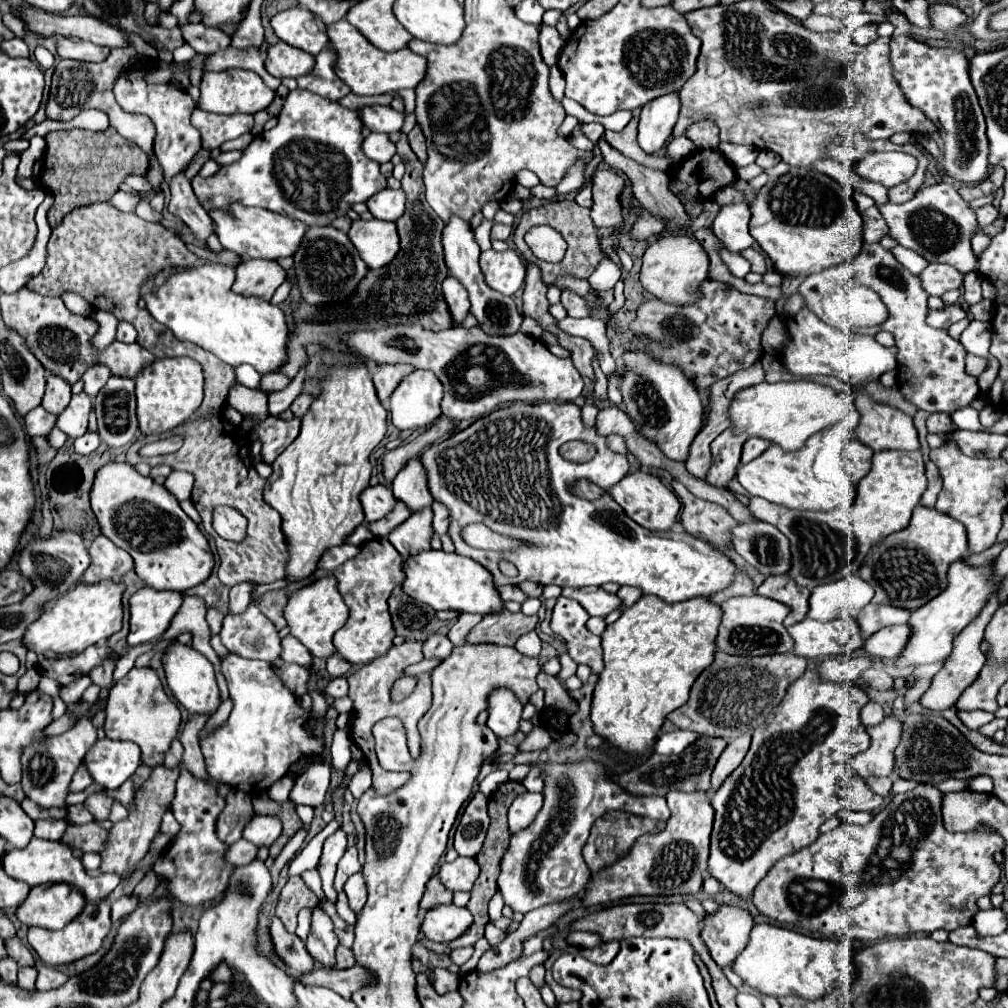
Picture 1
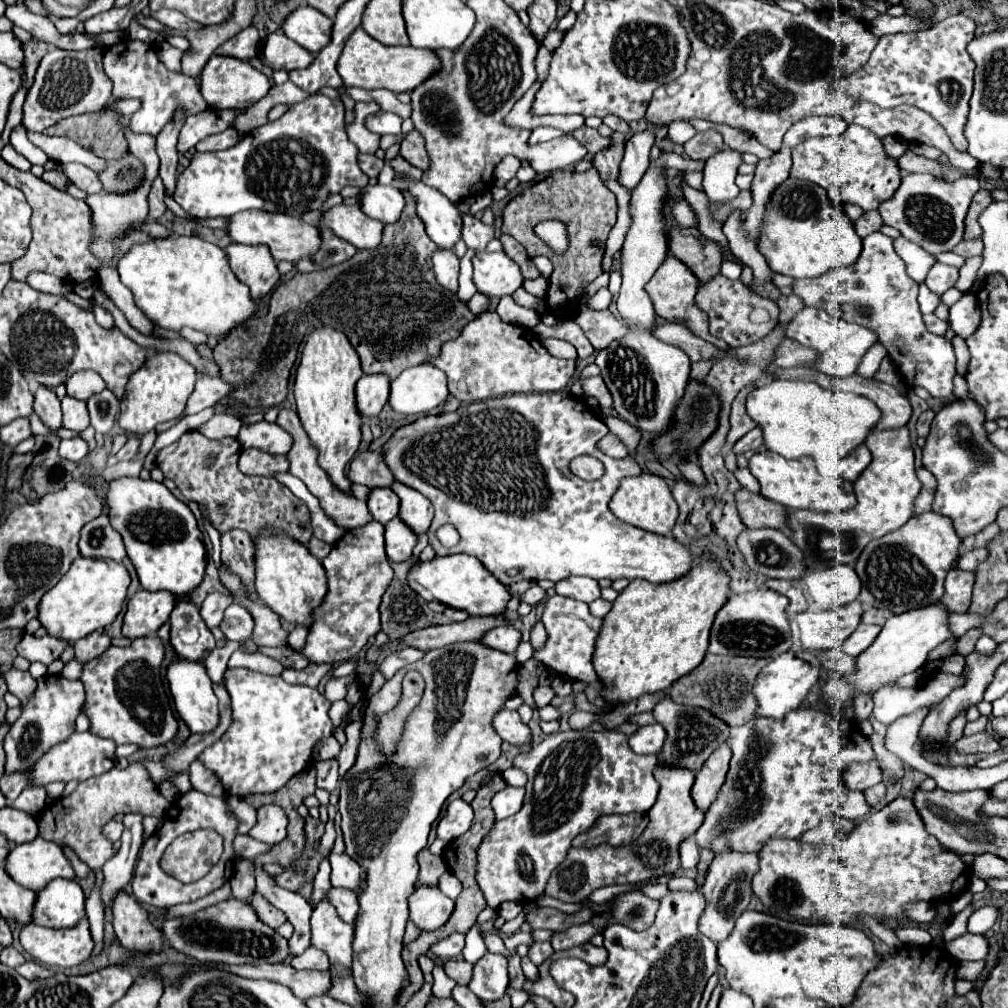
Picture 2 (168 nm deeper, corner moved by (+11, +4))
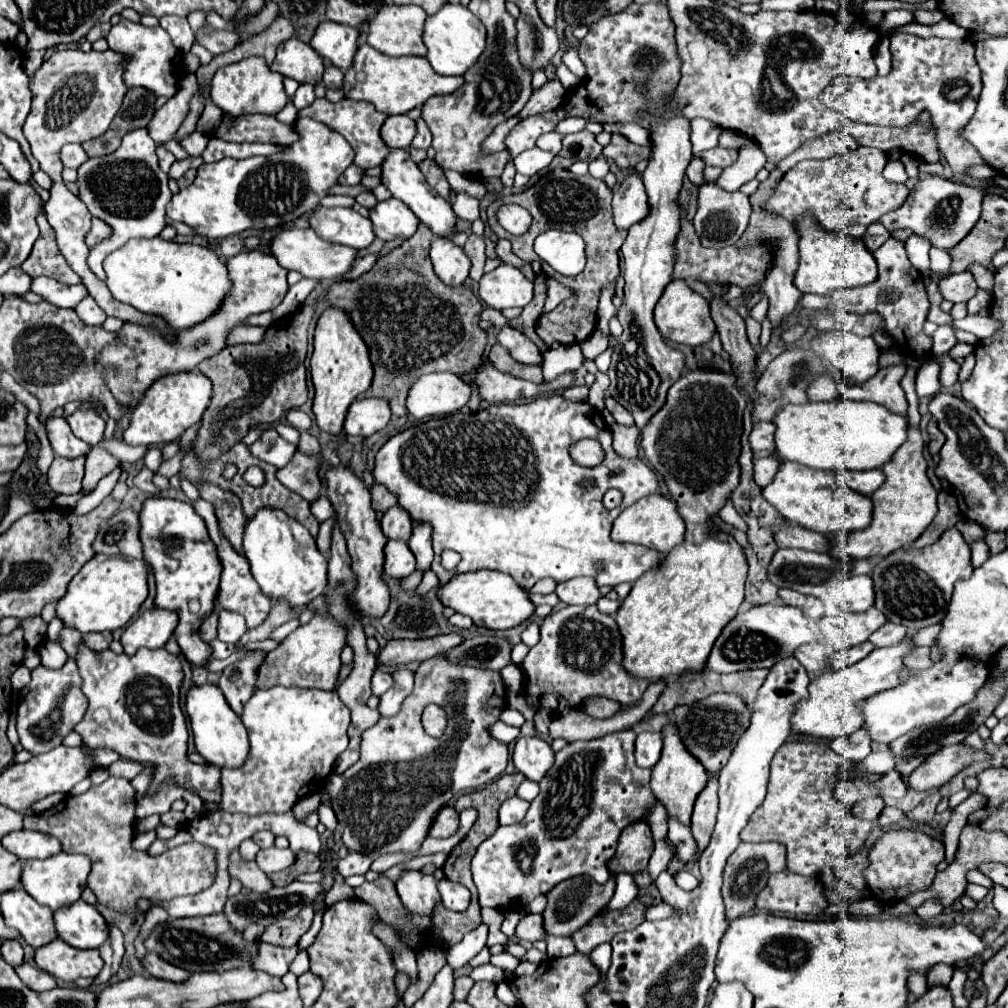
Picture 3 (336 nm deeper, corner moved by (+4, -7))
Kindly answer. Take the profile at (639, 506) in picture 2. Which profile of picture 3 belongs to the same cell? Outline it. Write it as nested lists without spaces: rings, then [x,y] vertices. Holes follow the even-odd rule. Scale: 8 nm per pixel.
[[[651,494],[647,498],[641,498],[639,502],[623,510],[619,518],[613,522],[613,532],[611,532],[611,538],[615,542],[641,544],[647,548],[655,548],[657,552],[663,552],[663,554],[667,554],[671,548],[681,544],[683,536],[685,536],[685,522],[677,514],[675,502],[671,502],[669,498],[663,498],[661,494]]]

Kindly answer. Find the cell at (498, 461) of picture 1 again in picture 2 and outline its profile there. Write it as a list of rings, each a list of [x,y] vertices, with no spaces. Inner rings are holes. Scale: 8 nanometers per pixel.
[[[560,391],[560,393],[530,393],[530,395],[504,395],[504,397],[494,397],[494,399],[488,399],[488,401],[480,401],[480,403],[472,403],[472,405],[460,405],[454,413],[442,413],[442,415],[432,415],[432,417],[422,417],[402,429],[398,429],[390,441],[384,445],[384,459],[388,463],[388,467],[392,469],[394,477],[420,491],[422,495],[426,495],[432,505],[434,505],[434,519],[432,519],[432,525],[428,529],[428,539],[430,539],[430,545],[436,549],[436,555],[452,555],[452,553],[468,553],[472,557],[476,557],[478,553],[490,553],[490,555],[480,555],[480,563],[502,583],[502,585],[512,585],[516,581],[522,581],[522,579],[528,579],[528,581],[540,581],[540,579],[550,579],[550,581],[562,581],[566,577],[572,577],[572,575],[586,575],[586,577],[592,577],[592,579],[646,579],[650,583],[670,583],[670,581],[676,581],[680,579],[682,575],[686,575],[690,569],[692,569],[692,555],[690,555],[690,549],[686,545],[682,545],[678,539],[674,537],[666,537],[666,535],[656,535],[656,533],[650,533],[650,531],[644,531],[644,529],[638,529],[638,527],[632,527],[624,521],[620,521],[608,507],[608,495],[614,495],[616,487],[618,487],[618,481],[626,475],[636,475],[638,469],[636,469],[636,461],[628,455],[624,459],[612,459],[612,457],[606,457],[599,449],[596,449],[596,443],[602,435],[608,433],[608,427],[604,421],[600,421],[600,417],[594,413],[594,409],[584,403],[580,397],[576,395],[570,395],[568,391]],[[580,455],[588,455],[595,457],[604,463],[604,475],[596,481],[582,481],[578,477],[574,477],[568,469],[568,463],[570,459],[574,459]],[[444,523],[452,523],[456,525],[458,533],[460,533],[460,543],[456,547],[444,547],[442,543],[438,543],[438,537],[436,537],[436,529],[438,525],[444,525]],[[508,569],[518,569],[520,573],[518,575],[509,576],[506,575]]]

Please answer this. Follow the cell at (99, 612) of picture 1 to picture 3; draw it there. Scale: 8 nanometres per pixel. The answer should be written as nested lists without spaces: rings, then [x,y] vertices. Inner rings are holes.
[[[95,554],[87,564],[83,564],[79,574],[71,580],[67,594],[57,602],[57,616],[65,626],[73,626],[81,634],[113,632],[123,628],[137,614],[149,594],[147,576],[149,564],[143,558],[137,560],[123,554]]]

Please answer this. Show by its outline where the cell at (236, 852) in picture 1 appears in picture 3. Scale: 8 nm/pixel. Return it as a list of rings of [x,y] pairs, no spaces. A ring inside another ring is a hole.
[[[269,848],[257,854],[257,864],[265,874],[287,870],[295,864],[295,852],[291,848]]]

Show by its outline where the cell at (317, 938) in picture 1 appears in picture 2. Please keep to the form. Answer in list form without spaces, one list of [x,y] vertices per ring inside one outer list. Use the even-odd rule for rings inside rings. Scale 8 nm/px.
[[[256,867],[256,891],[262,893],[274,907],[282,909],[286,919],[294,925],[294,935],[288,941],[292,955],[304,953],[304,949],[310,947],[312,905],[302,895],[274,885],[270,875],[266,875],[260,867]]]

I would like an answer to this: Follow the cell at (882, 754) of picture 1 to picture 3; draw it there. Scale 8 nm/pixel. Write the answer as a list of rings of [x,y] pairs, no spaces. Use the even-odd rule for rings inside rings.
[[[873,798],[873,800],[865,800],[865,802],[859,802],[853,806],[853,814],[857,818],[863,818],[863,820],[869,820],[873,824],[877,824],[877,818],[881,814],[881,810],[885,808],[885,802],[881,798]]]

